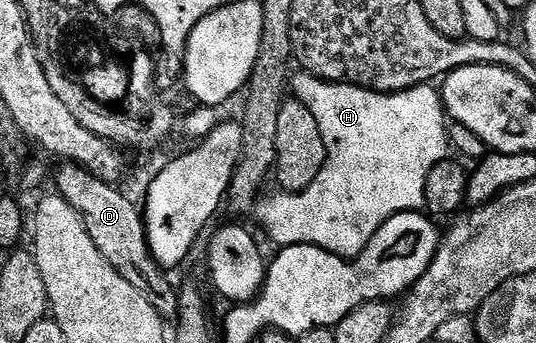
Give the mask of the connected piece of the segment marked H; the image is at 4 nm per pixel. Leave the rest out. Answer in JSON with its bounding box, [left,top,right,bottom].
[253,74,449,258]

